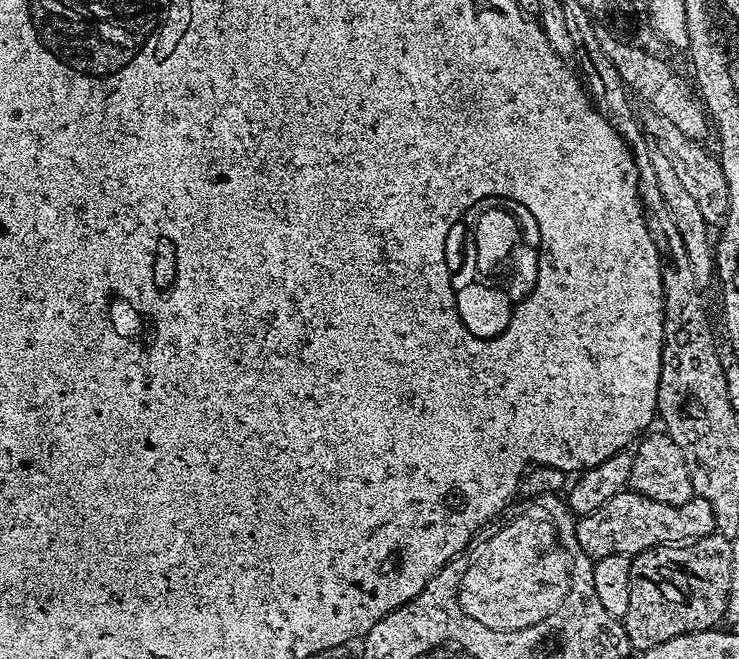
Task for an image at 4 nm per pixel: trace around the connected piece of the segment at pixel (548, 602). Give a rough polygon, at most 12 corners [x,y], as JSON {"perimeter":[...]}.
{"perimeter":[[520,516],[468,556],[460,605],[490,630],[562,606],[570,556]]}

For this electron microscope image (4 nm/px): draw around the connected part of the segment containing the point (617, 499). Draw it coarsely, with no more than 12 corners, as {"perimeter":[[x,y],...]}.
{"perimeter":[[619,492],[575,523],[594,562],[717,531],[711,502]]}

